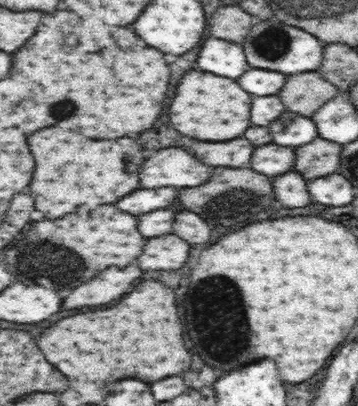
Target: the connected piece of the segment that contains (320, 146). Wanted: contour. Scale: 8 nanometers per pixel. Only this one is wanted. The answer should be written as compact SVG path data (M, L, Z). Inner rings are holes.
M320 137L313 139L296 149L296 167L291 171L298 171L306 179L330 175L340 165L342 146Z

